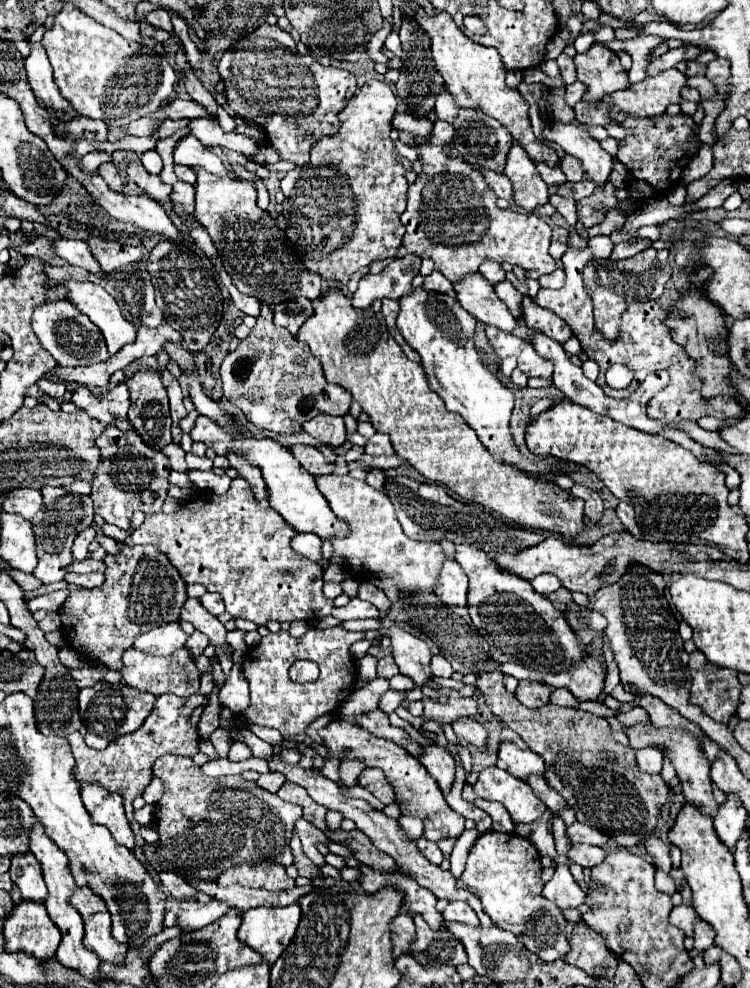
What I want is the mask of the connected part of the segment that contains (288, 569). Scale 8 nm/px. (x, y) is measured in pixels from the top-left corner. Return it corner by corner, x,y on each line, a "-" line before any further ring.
237,477
231,481
231,487
225,495
215,493
197,493
193,499
185,501
175,513
153,513
147,515
141,527
137,527
123,543
133,545
153,545
157,547
173,567
181,573
185,583
201,583
207,591
215,591
223,597
225,611
231,617
243,617
257,625
265,625
267,621
295,621
295,619
321,619
321,617
337,617
337,619
377,619
379,611
373,603
361,601
353,597
347,607
335,607
331,599
327,599
321,591
323,587
323,569
319,563
309,561
307,557
293,551
291,541
297,537
297,531
269,507
267,501
257,503
251,487
245,479

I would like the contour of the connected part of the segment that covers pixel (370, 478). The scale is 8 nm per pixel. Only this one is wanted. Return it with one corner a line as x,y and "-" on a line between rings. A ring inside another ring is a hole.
371,467
369,469
369,473
367,473
367,483
371,485
371,487
375,487
375,489
381,489
383,491
383,471
381,469
377,469
377,467

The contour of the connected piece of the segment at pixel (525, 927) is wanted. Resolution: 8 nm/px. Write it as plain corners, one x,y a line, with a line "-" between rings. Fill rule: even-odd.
487,831
473,843
467,867
457,879
457,887
475,893
481,899
485,913
499,929
517,935
517,939
539,959
553,961
563,959
569,951
569,941
565,935
567,921
555,903
541,897
541,869
541,857
529,839
513,833

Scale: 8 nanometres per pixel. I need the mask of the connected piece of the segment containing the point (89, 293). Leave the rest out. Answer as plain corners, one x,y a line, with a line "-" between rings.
65,279
61,285
65,287
67,301
99,327
111,355
123,345
135,341
137,329
123,317
115,297
111,297
101,285
77,279

